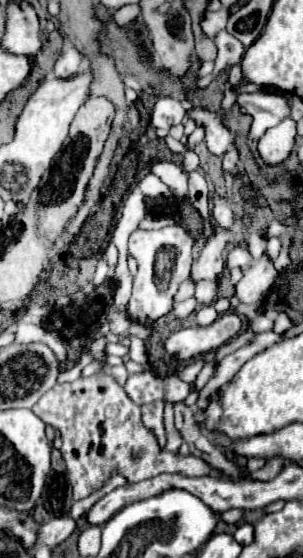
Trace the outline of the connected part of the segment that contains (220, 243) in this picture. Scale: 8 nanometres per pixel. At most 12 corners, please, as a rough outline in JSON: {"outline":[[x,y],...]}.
{"outline":[[214,224],[214,234],[192,268],[194,282],[218,280],[222,250],[234,230]]}

